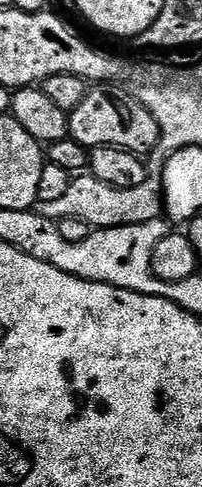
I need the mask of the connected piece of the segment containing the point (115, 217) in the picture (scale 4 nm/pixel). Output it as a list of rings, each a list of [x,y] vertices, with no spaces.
[[[88,172],[79,173],[71,177],[64,196],[57,200],[38,202],[36,213],[45,218],[75,218],[84,220],[92,228],[107,230],[117,226],[127,226],[128,224],[144,224],[148,220],[156,220],[164,214],[164,195],[159,183],[154,180],[147,180],[140,184],[140,188],[112,188],[112,184],[104,184],[96,180]]]

